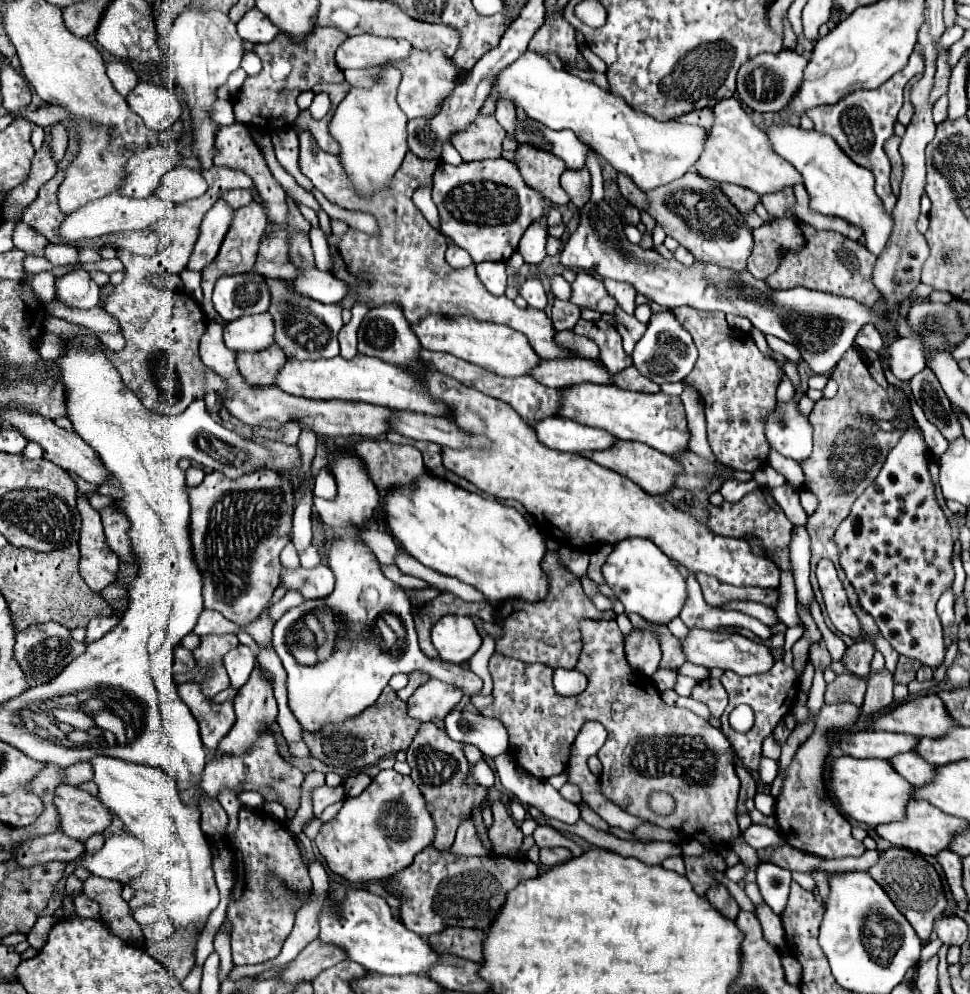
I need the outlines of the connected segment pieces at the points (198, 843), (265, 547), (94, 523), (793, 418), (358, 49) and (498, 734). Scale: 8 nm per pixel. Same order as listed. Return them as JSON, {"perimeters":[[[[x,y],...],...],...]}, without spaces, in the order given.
{"perimeters":[[[[94,756],[90,764],[94,768],[92,780],[98,786],[98,798],[126,824],[136,838],[144,842],[150,852],[150,860],[166,878],[170,888],[166,910],[174,930],[184,930],[198,936],[200,926],[206,924],[210,912],[220,902],[212,872],[212,852],[206,844],[204,832],[200,830],[198,810],[182,804],[174,780],[160,768],[110,756]]],[[[270,468],[236,480],[208,472],[202,484],[186,488],[186,492],[190,500],[190,544],[202,574],[204,608],[218,610],[238,624],[256,620],[280,584],[278,556],[292,532],[292,482]]],[[[78,490],[78,510],[82,516],[80,528],[80,574],[92,590],[104,590],[114,582],[118,556],[108,548],[100,514],[90,506],[88,496]]],[[[796,400],[776,404],[774,412],[768,416],[766,436],[772,448],[796,462],[802,462],[812,454],[810,422],[800,414]]],[[[350,36],[336,52],[336,64],[346,68],[368,68],[374,64],[384,64],[388,60],[404,58],[410,50],[410,42],[376,38],[376,36]]],[[[452,710],[444,718],[444,724],[452,740],[474,744],[490,760],[510,750],[508,730],[496,718],[488,718],[468,710]]]]}

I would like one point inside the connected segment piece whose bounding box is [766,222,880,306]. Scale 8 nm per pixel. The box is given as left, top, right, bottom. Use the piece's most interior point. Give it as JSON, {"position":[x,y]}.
{"position":[830,262]}

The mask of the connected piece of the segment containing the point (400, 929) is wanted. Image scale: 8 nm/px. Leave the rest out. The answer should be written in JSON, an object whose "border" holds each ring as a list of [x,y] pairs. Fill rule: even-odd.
{"border":[[[336,882],[330,884],[328,898],[324,900],[318,938],[326,944],[340,946],[350,960],[366,966],[368,972],[376,974],[426,974],[432,966],[436,966],[440,958],[440,954],[430,946],[426,938],[410,932],[390,914],[390,906],[384,896],[372,894],[366,888],[342,886]]]}

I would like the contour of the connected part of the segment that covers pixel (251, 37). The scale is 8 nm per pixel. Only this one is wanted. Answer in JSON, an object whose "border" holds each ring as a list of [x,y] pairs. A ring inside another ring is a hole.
{"border":[[[252,8],[238,22],[238,34],[240,34],[240,38],[244,38],[252,44],[260,44],[260,42],[272,42],[274,36],[278,34],[278,30],[258,8]]]}

